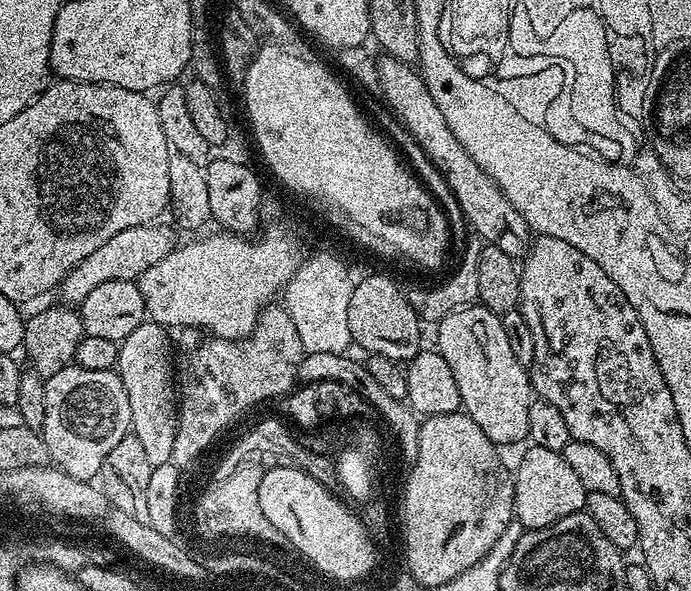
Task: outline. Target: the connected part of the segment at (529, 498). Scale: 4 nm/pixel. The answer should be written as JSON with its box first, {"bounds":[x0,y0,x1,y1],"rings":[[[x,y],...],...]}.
{"bounds":[514,444,589,529],"rings":[[[532,444],[524,452],[520,465],[514,468],[514,519],[524,529],[554,526],[570,514],[585,511],[589,492],[574,474],[563,454],[554,450],[542,450],[542,446]]]}

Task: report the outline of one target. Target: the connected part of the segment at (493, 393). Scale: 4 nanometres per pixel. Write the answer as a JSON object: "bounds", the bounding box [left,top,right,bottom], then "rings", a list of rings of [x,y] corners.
{"bounds":[434,306,534,446],"rings":[[[469,306],[442,317],[434,329],[435,347],[442,358],[446,358],[454,374],[454,382],[458,382],[461,409],[478,422],[482,434],[497,446],[527,441],[530,406],[534,399],[532,378],[529,369],[514,358],[514,350],[506,339],[500,317],[489,308]]]}

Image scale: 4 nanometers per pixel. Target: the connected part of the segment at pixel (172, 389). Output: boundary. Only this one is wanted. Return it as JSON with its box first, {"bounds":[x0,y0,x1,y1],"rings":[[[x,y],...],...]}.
{"bounds":[115,322,178,466],"rings":[[[145,322],[132,331],[129,336],[119,341],[120,353],[116,359],[115,371],[120,373],[122,386],[126,386],[126,394],[130,398],[130,414],[132,415],[131,435],[142,442],[146,458],[155,466],[167,464],[174,454],[174,434],[178,416],[178,384],[174,379],[174,344],[168,341],[169,329],[160,324]]]}

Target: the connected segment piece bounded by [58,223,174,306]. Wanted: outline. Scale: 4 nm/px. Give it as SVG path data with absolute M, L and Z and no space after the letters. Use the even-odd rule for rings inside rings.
M155 223L142 226L130 226L130 230L122 230L122 234L114 234L110 242L102 242L90 258L86 258L77 268L71 268L64 275L64 280L58 285L58 293L65 305L79 306L90 294L90 290L102 286L102 282L118 282L119 280L139 280L141 274L150 270L154 262L162 262L166 254L170 254L174 247L172 236L164 228L156 228Z

